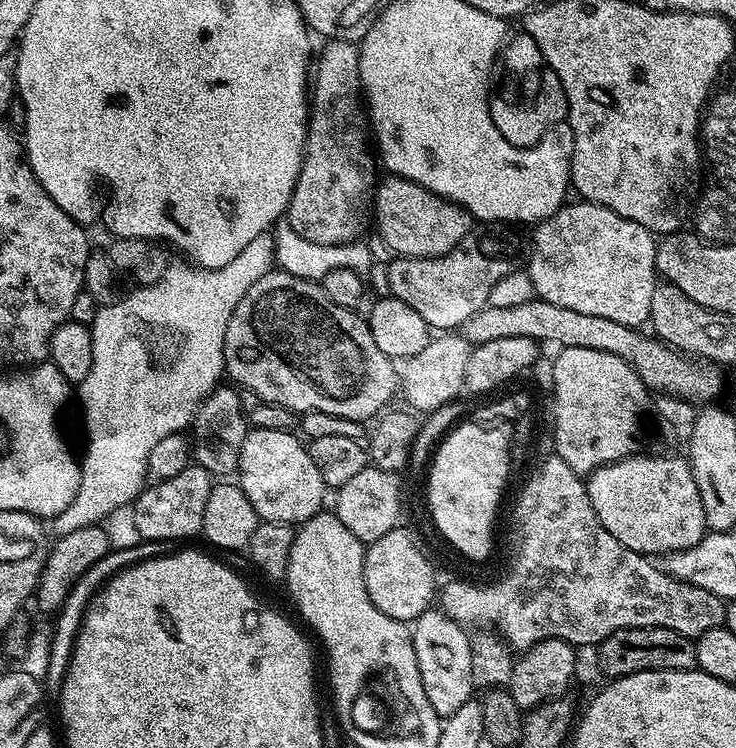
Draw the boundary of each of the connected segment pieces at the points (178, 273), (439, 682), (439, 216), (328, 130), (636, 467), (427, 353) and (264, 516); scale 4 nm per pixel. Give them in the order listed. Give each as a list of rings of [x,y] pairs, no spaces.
[[[268,234],[254,238],[254,242],[245,246],[234,262],[226,262],[226,266],[221,268],[197,268],[191,263],[183,263],[173,263],[158,283],[137,287],[137,292],[121,295],[112,303],[103,305],[90,326],[94,362],[90,366],[90,374],[86,374],[84,381],[78,385],[88,445],[80,458],[78,493],[64,513],[65,519],[72,520],[70,522],[75,527],[99,523],[115,508],[131,505],[145,487],[150,450],[154,450],[155,444],[166,438],[166,434],[184,432],[191,425],[197,408],[213,395],[212,387],[226,372],[226,326],[246,290],[250,290],[258,278],[273,271],[276,241]]]
[[[429,607],[411,625],[414,658],[418,658],[418,674],[422,678],[422,686],[426,690],[426,698],[430,698],[430,706],[434,706],[437,716],[443,718],[454,714],[454,710],[462,707],[462,702],[473,699],[472,667],[470,666],[470,650],[472,641],[465,625],[456,623],[439,607]]]
[[[388,176],[381,185],[377,185],[372,203],[376,208],[376,224],[383,242],[396,253],[395,255],[408,257],[438,257],[448,253],[459,244],[460,239],[469,235],[472,219],[463,208],[452,204],[433,192],[426,190],[417,183],[402,179],[400,176]]]
[[[328,40],[325,45],[320,52],[320,61],[314,64],[304,161],[296,179],[296,189],[288,203],[286,223],[302,234],[302,238],[310,238],[310,242],[351,244],[357,239],[356,219],[360,216],[360,207],[364,199],[369,199],[374,188],[372,179],[376,176],[377,165],[374,163],[374,148],[370,143],[370,121],[360,87],[360,49],[351,40]]]
[[[668,455],[672,456],[627,456],[625,460],[615,460],[613,464],[596,468],[586,480],[594,514],[598,514],[602,526],[606,526],[606,530],[610,530],[622,546],[630,546],[630,550],[649,558],[693,548],[709,531],[706,510],[702,510],[702,494],[698,494],[698,482],[694,482],[692,465],[683,455]]]
[[[436,334],[431,337],[426,350],[403,361],[398,372],[398,388],[404,392],[403,403],[420,414],[429,414],[439,407],[453,403],[459,392],[465,391],[466,362],[470,362],[473,345],[459,334]]]
[[[252,428],[246,434],[246,442],[242,442],[238,483],[261,521],[277,520],[299,526],[325,507],[322,474],[310,462],[305,441],[292,430]]]

